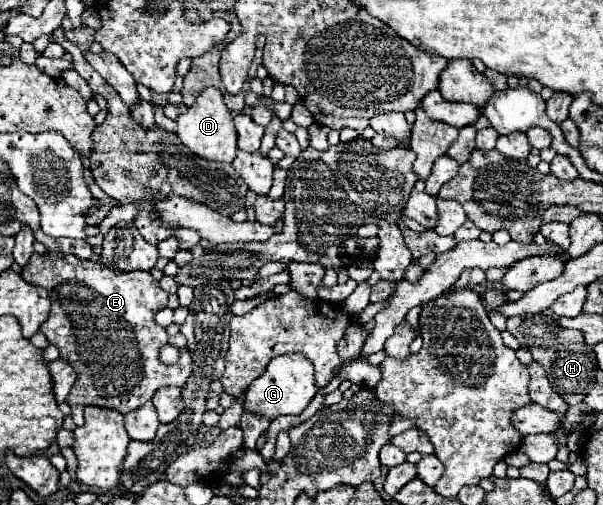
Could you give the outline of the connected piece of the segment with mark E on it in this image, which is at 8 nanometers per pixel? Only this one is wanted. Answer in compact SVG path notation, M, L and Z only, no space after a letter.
M33 253L29 263L23 267L21 275L27 283L45 287L49 291L51 315L41 325L41 331L45 333L49 343L59 347L61 357L65 357L77 373L77 381L71 393L67 395L67 403L73 409L71 417L75 425L81 425L81 411L87 405L115 409L125 415L141 407L145 395L149 395L147 399L151 399L159 387L185 385L187 377L191 375L189 353L181 353L179 361L171 367L159 361L159 349L167 343L169 333L165 327L157 325L153 317L159 309L167 307L167 293L159 287L157 279L149 271L131 271L131 273L115 275L107 265L91 259L79 259L75 255L65 255L65 253L47 253L47 255Z

